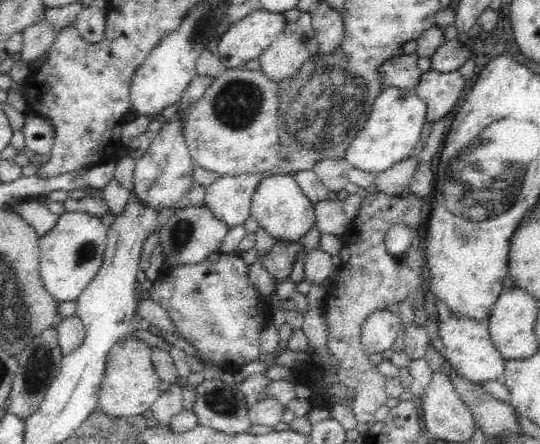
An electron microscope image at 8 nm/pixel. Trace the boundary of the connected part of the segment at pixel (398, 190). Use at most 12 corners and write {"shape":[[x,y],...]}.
{"shape":[[409,157],[376,173],[377,191],[406,192],[418,165]]}

